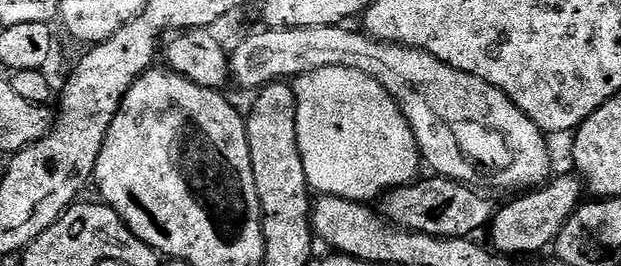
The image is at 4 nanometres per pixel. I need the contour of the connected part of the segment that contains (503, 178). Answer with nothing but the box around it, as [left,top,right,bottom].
[230,25,553,193]

